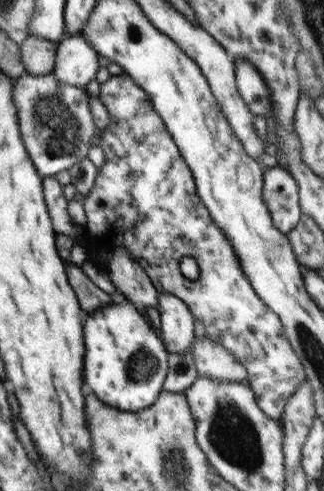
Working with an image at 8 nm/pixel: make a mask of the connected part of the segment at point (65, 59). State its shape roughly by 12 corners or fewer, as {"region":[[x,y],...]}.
{"region":[[82,35],[58,42],[52,73],[86,87],[99,57]]}

